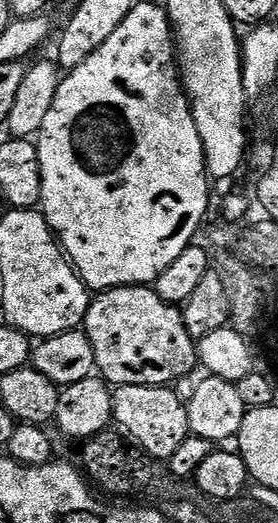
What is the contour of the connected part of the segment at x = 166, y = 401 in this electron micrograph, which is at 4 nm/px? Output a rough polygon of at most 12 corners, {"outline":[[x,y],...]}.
{"outline":[[120,384],[114,423],[160,462],[192,435],[171,386]]}

